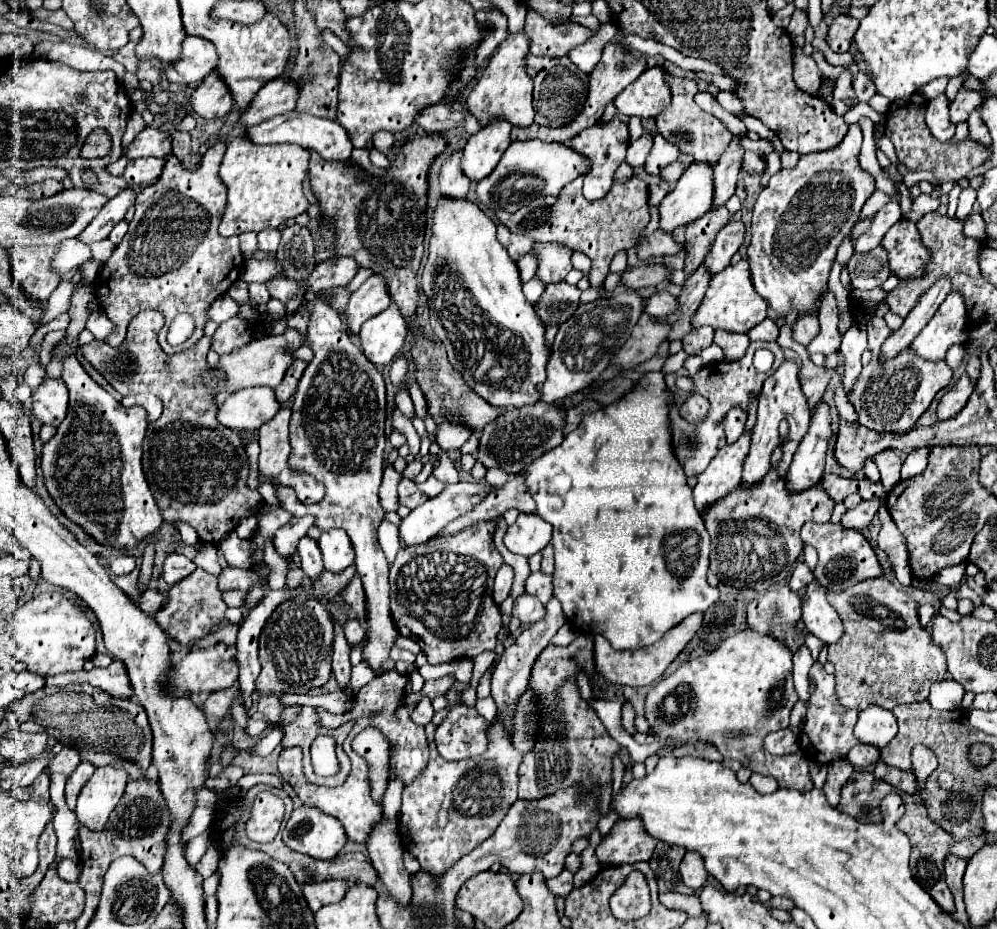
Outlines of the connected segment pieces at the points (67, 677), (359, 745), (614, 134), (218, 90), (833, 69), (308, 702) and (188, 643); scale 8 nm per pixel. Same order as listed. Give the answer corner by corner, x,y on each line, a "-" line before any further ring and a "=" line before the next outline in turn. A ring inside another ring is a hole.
113,659
113,663
105,669
93,669
93,671
77,671
49,676
45,678
45,686
63,687
69,683
87,682
95,687
101,687
103,691
111,693
113,697
131,697
131,683
125,673
125,667
121,661
=
373,727
361,731
355,741
353,749
363,755
369,763
369,779
373,785
373,799
381,801
381,795
387,789
387,761
389,761
389,743
387,739
=
617,115
611,121
603,123
603,125
593,125
589,129
581,131
579,135
575,135
569,141
569,147
573,151
581,153
591,163
591,169
585,175
585,183
583,183
583,195
585,195
585,199
601,199
601,197
605,197
605,193
609,191
609,187
613,183
613,175
615,175
617,167
625,159
627,145
629,145
629,129
627,129
625,121
621,121
=
209,73
191,95
191,109
205,119
223,117
231,107
233,97
229,97
229,89
221,85
221,77
217,77
217,73
=
813,49
813,59
817,61
817,65
821,67
821,71
823,71
825,77
839,77
841,73
851,73
845,65
831,65
819,49
=
342,691
325,693
318,696
288,693
281,696
281,702
284,705
299,704
302,706
312,706
315,708
323,707
333,714
345,713
350,711
353,707
351,697
=
197,567
189,577
181,579
169,589
165,605
161,605
161,609
153,615
153,619
185,651
191,651
193,641
199,641
201,637
207,637
209,633
213,633
213,629
225,619
225,611
227,611
227,605
217,589
217,577

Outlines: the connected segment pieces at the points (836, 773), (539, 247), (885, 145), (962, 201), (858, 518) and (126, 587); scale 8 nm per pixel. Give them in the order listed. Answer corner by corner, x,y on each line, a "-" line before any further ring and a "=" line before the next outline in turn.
841,759
841,761
833,761
833,765
827,765
827,767
829,767
829,775
827,775
823,791
827,795
829,805
835,807
839,803
839,791
841,791
841,787
845,785
845,781
853,773
853,765
849,765
847,759
=
535,243
531,247
531,253
537,257
537,271
535,277
541,279
545,285
557,283
565,279
565,275
571,271
571,249
565,245
551,243
=
884,135
878,142
877,144
880,149
887,155
887,157
890,160
890,166
886,169
886,172
888,174
898,174
897,171
897,163
898,163
898,158
896,156
895,148
890,141
890,139
=
971,187
963,189
963,191
961,191
961,197
959,197
959,207
957,207
957,213
955,213
955,215
957,215
957,217
961,217
961,219
965,219
965,217
971,213
973,203
975,203
973,189
971,189
=
871,499
871,501
863,501
861,505
857,505
855,509
849,509
845,515
843,515
843,519
841,519
841,523
845,525
845,527
849,527
849,529
865,529
865,527
869,527
869,523
873,521
873,515
875,515
875,511
879,509
879,501
875,501
875,499
=
139,569
131,571
131,573
125,575
125,577
117,577
115,573
111,573
111,579
115,581
115,585
119,585
131,599
139,599
139,597
141,597
141,591
137,591
137,587
135,587
137,577
139,577

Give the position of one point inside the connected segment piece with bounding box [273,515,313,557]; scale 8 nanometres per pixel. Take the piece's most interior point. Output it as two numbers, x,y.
286,539

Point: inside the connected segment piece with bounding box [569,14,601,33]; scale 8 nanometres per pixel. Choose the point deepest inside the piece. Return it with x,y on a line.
592,22

